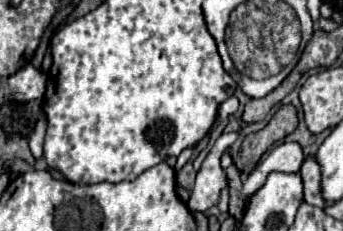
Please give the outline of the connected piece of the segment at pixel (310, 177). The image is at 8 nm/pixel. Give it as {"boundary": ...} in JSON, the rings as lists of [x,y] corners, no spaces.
{"boundary":[[[309,156],[303,162],[301,178],[303,178],[303,188],[305,188],[305,202],[321,208],[321,194],[317,194],[317,186],[321,182],[321,176],[319,176],[319,166],[315,162],[315,156]]]}

